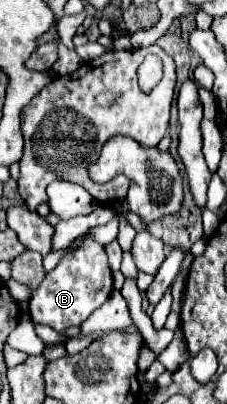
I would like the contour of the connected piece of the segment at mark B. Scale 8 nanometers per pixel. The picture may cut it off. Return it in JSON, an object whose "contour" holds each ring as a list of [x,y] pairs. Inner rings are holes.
{"contour":[[[85,239],[81,247],[65,255],[59,265],[49,271],[29,301],[29,313],[35,323],[49,325],[55,331],[67,331],[73,325],[81,325],[95,309],[99,309],[113,291],[113,277],[107,263],[103,245],[93,239]]]}

